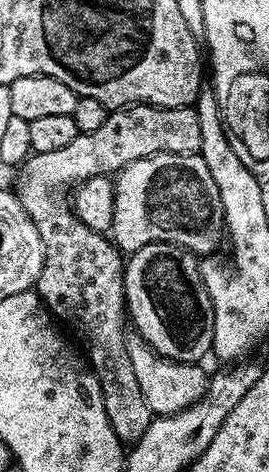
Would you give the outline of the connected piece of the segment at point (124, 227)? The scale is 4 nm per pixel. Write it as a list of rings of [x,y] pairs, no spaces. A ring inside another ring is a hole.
[[[157,154],[144,160],[136,160],[119,170],[114,183],[114,222],[112,241],[119,250],[127,255],[135,254],[153,242],[167,242],[190,250],[192,253],[205,256],[218,245],[223,245],[226,238],[226,221],[224,208],[220,204],[220,188],[208,172],[201,154]]]

